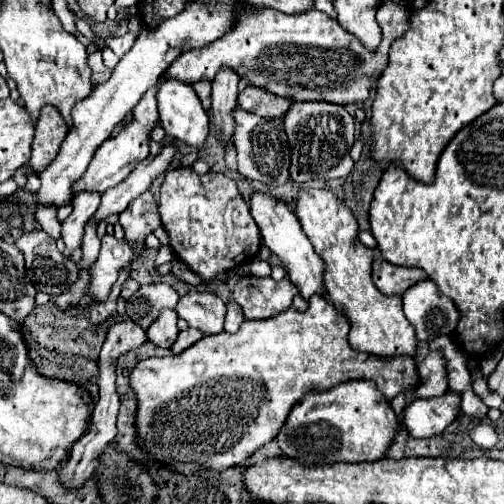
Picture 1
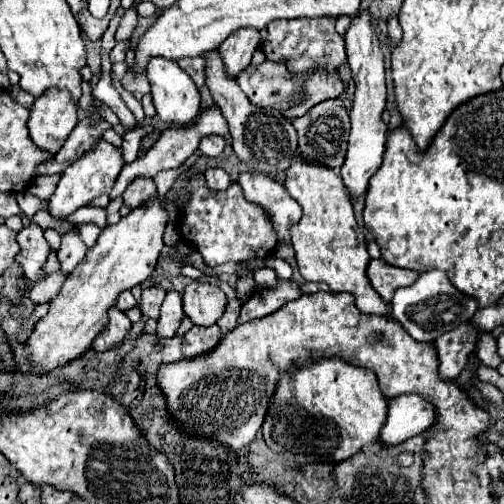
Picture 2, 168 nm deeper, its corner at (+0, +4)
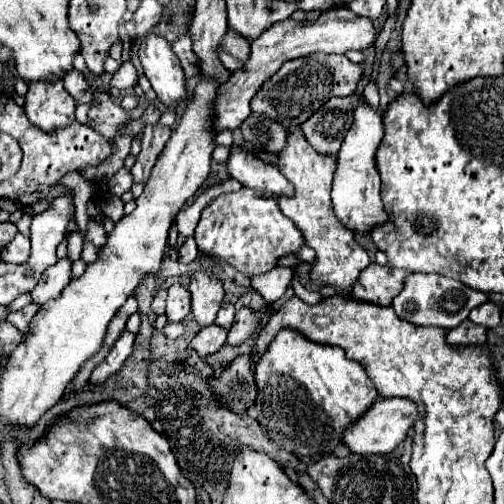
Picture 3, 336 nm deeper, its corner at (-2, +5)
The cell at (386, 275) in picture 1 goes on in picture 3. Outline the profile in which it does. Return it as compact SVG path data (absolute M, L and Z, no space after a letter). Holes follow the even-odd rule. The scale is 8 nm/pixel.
M369 264L353 286L351 296L357 300L373 302L377 306L389 306L391 300L403 290L407 272L393 266Z

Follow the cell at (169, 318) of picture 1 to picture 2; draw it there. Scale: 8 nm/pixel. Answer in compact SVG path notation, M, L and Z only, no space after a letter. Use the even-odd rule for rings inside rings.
M169 291L163 305L161 305L161 317L157 325L157 333L161 337L173 337L181 319L183 319L183 305L181 305L181 293Z

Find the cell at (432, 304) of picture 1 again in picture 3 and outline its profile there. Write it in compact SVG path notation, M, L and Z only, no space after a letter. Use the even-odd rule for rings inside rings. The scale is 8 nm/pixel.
M409 274L405 278L403 290L393 300L393 308L399 318L415 326L439 326L451 330L459 326L475 306L487 300L489 300L487 294L479 290L471 290L469 286L463 286L459 280L447 278L443 274Z

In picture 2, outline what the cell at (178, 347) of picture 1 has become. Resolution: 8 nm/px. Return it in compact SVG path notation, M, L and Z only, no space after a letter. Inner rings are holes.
M217 325L209 327L191 327L183 337L183 351L185 357L199 357L207 355L217 343L221 341L221 329Z

